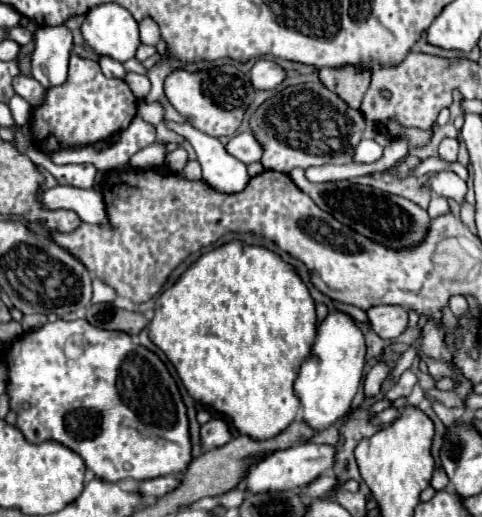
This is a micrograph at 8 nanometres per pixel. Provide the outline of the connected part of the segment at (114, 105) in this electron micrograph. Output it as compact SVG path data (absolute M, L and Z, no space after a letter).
M72 53L68 79L64 85L50 87L44 101L32 109L30 133L32 143L42 153L54 153L58 147L86 147L104 141L124 127L136 115L136 97L122 79L106 77L94 59L82 59Z

